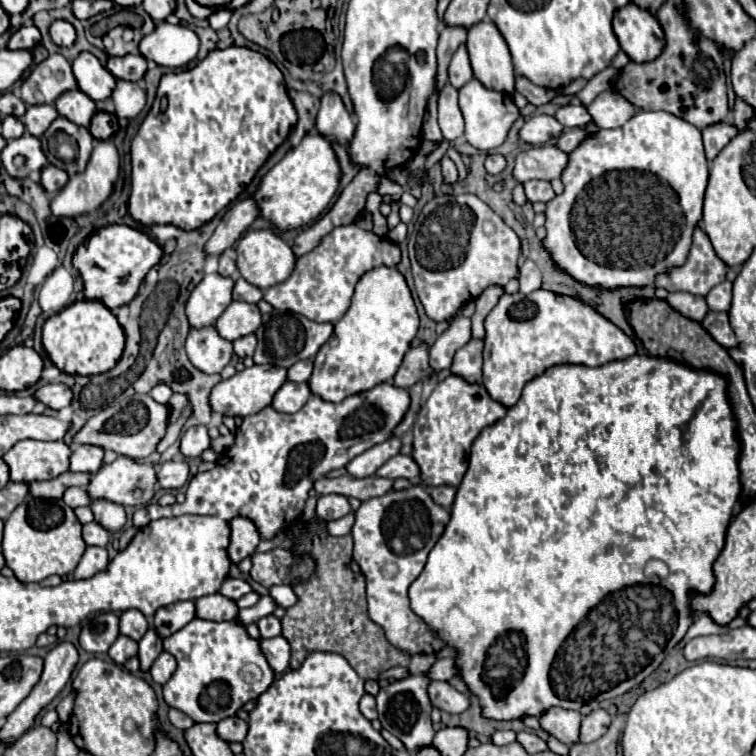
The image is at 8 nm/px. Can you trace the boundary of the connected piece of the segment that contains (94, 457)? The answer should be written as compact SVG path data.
M77 446L71 454L71 472L91 472L95 474L103 466L105 450L99 446Z

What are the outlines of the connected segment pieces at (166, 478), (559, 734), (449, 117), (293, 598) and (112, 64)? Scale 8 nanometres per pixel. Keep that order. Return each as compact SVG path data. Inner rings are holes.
M183 458L165 462L157 472L157 480L159 480L159 486L165 490L181 490L191 480L189 464Z
M553 706L551 710L545 710L539 716L539 724L543 730L547 730L551 736L559 738L565 744L575 744L579 738L579 724L581 714L575 710L563 710Z
M449 82L439 92L439 126L443 138L449 142L463 136L463 116L457 102L457 90Z
M285 584L283 586L271 586L269 588L269 594L283 608L289 608L289 606L293 606L299 600L297 594L293 592L293 588L291 586L285 586Z
M127 54L123 58L109 58L105 66L115 78L133 80L133 82L143 78L143 74L147 70L145 58L143 56L133 56L133 54Z

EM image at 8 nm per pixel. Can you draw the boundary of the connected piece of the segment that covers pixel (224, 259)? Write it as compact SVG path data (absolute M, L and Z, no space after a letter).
M221 254L221 256L219 256L219 274L221 274L221 276L237 278L237 276L239 276L239 272L237 272L235 260L233 260L233 258L229 258L229 256L225 256L225 254Z

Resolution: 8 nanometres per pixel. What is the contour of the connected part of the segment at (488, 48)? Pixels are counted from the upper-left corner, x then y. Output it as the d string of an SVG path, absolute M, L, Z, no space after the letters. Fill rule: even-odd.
M491 20L477 22L469 28L467 50L477 80L481 80L487 88L505 94L515 92L511 52L507 50L507 42L503 42L499 28Z

